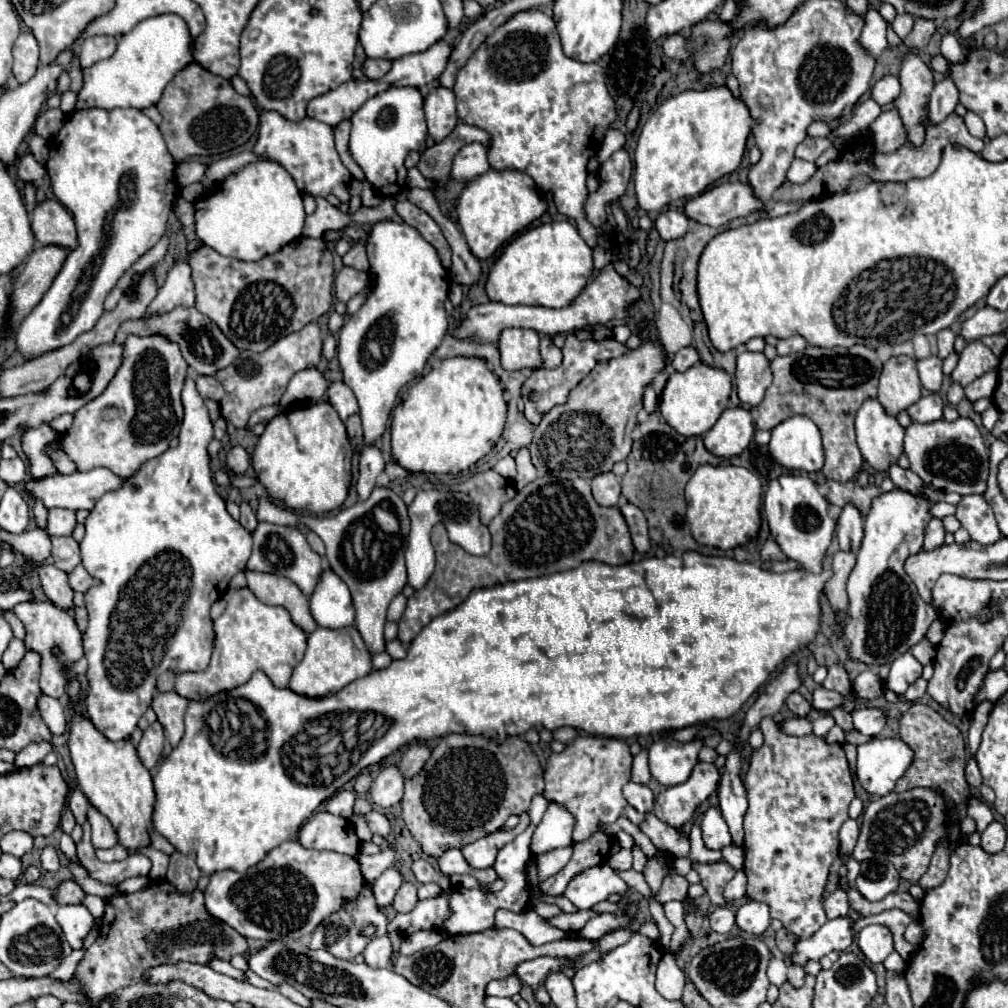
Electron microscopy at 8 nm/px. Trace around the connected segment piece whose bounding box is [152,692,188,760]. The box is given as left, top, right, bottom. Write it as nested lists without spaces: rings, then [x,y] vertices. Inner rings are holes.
[[[166,692],[166,694],[156,694],[152,700],[152,708],[158,716],[158,722],[164,726],[164,752],[162,760],[180,744],[184,736],[184,712],[186,712],[188,700],[178,696],[176,692]]]

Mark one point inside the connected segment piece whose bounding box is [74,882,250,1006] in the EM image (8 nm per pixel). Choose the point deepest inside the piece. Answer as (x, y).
(155, 926)

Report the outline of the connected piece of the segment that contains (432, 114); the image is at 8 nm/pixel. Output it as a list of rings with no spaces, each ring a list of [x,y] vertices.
[[[442,86],[432,90],[424,102],[424,110],[428,134],[434,142],[442,142],[458,122],[454,92]]]

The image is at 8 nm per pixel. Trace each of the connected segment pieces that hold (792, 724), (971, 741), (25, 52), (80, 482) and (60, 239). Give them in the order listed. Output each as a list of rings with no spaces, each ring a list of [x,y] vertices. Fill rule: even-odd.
[[[786,718],[780,722],[780,730],[788,736],[806,736],[812,732],[812,722],[808,718]]]
[[[982,702],[980,706],[974,708],[974,712],[970,716],[970,730],[968,730],[968,736],[970,736],[968,738],[968,746],[970,748],[974,748],[976,742],[980,742],[980,734],[982,734],[982,728],[984,728],[986,720],[988,720],[990,710],[992,710],[990,702]]]
[[[22,32],[14,44],[14,76],[20,84],[28,82],[38,68],[38,42],[32,32]]]
[[[94,468],[90,472],[76,472],[70,476],[64,474],[54,474],[48,476],[44,480],[28,480],[24,486],[28,490],[28,494],[32,498],[40,498],[44,502],[46,508],[68,508],[68,510],[90,510],[94,508],[94,504],[112,490],[118,490],[126,480],[122,480],[120,476],[114,476],[114,472],[110,472],[108,468]]]
[[[56,200],[40,202],[34,208],[34,212],[30,212],[30,218],[32,218],[34,238],[42,246],[54,244],[68,252],[78,246],[78,234],[76,234],[74,220],[60,202]]]

